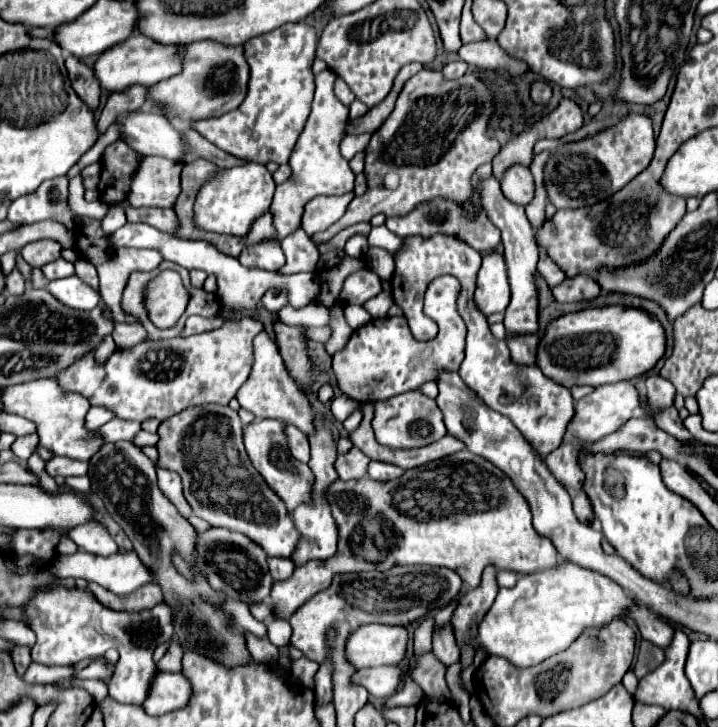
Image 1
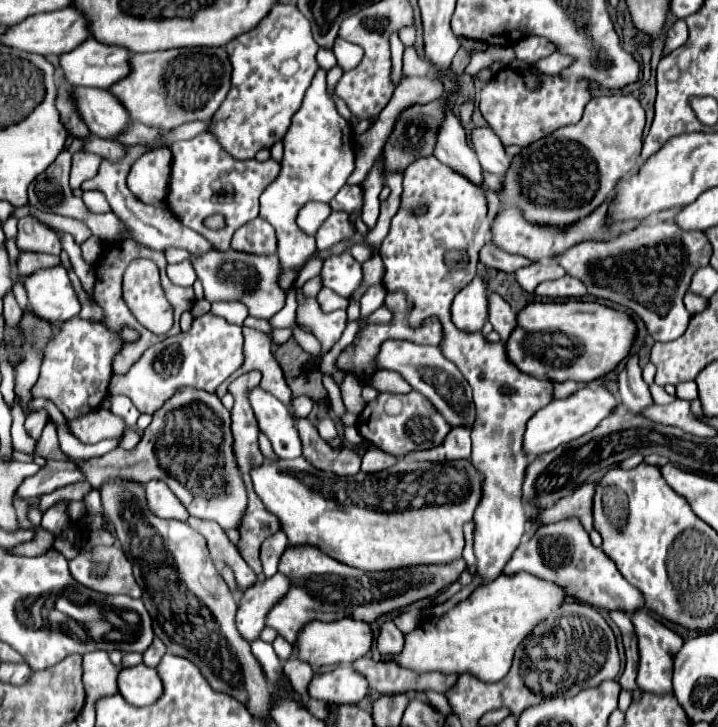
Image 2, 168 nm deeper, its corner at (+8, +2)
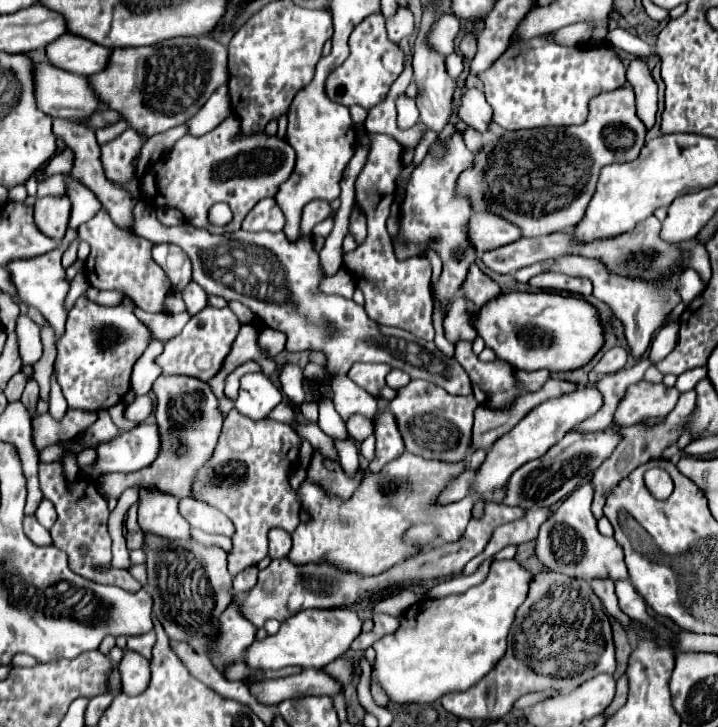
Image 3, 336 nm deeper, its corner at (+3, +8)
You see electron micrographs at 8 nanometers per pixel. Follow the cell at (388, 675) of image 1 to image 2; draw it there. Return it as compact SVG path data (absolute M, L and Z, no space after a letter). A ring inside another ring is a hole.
M338 666L336 670L316 674L310 682L310 696L328 704L358 704L368 696L368 680L352 666Z

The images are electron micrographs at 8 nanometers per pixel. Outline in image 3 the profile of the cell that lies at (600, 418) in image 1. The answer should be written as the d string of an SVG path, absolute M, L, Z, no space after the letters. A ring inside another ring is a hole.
M585 386L585 388L579 388L571 394L563 394L559 398L551 398L543 404L539 404L537 408L533 408L519 424L515 424L505 436L497 438L491 446L491 450L487 452L483 464L473 470L473 468L465 468L465 472L461 472L461 476L449 480L445 492L439 492L439 496L435 498L435 504L439 506L445 506L445 504L453 504L453 502L459 502L463 500L465 496L469 496L471 492L477 492L477 494L483 494L483 496L489 496L493 490L501 488L503 484L507 484L509 476L519 468L523 466L525 462L529 460L535 460L535 458L541 458L557 440L561 440L573 426L577 426L579 422L583 422L585 418L593 416L599 408L601 408L601 394L597 392L597 388L593 386Z

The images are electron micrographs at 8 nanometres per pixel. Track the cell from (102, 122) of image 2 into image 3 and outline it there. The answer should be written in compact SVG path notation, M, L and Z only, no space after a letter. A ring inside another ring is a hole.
M33 64L33 82L35 82L35 100L41 112L49 114L51 118L65 118L65 120L89 120L89 116L101 108L103 104L97 100L95 92L89 88L85 76L69 74L61 68L51 64Z

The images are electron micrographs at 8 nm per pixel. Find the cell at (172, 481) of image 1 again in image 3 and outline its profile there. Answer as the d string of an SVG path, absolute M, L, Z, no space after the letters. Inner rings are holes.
M143 488L139 494L139 526L143 530L143 534L153 534L159 536L163 540L175 542L175 540L189 540L189 524L183 520L183 516L177 510L177 498L169 496L165 492L159 490L147 490Z

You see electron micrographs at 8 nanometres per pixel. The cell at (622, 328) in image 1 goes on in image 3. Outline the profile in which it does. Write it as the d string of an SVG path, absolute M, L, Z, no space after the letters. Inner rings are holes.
M509 292L509 294L499 294L493 298L485 308L479 308L473 318L471 318L477 336L485 340L485 346L489 346L497 358L513 364L517 370L549 370L549 372L565 372L565 370L575 370L587 364L597 350L603 346L603 328L597 316L597 310L575 296L561 296L561 294L551 294L551 292Z

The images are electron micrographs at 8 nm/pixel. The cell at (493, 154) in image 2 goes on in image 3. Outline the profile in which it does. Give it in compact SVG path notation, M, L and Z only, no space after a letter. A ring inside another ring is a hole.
M469 88L461 100L457 102L457 116L465 124L477 128L479 132L487 132L487 124L491 122L491 106L485 100L485 94L479 88Z

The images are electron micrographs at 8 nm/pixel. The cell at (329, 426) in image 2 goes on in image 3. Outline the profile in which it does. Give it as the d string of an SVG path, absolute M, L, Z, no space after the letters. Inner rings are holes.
M303 402L299 406L299 414L307 420L307 422L317 422L317 404L315 402Z

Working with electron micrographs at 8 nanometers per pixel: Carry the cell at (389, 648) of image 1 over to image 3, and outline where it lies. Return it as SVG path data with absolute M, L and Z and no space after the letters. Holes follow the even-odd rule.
M309 608L285 620L277 634L253 642L247 648L243 660L245 664L249 664L249 668L261 668L261 670L279 670L285 666L323 668L325 664L343 656L359 632L361 632L361 618L349 608L333 608L333 610Z

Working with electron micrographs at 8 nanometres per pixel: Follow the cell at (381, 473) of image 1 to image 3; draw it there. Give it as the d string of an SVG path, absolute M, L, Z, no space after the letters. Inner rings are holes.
M383 412L379 416L375 426L375 438L377 438L377 458L369 466L371 472L379 472L387 462L395 460L405 450L397 428L397 420L393 420L391 412Z

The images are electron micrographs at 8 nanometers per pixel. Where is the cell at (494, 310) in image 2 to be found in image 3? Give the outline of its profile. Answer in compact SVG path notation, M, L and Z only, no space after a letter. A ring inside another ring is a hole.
M471 264L469 276L465 278L465 284L461 286L461 296L469 300L469 304L473 304L475 308L481 308L499 294L501 294L499 286L487 274L483 274L477 264Z

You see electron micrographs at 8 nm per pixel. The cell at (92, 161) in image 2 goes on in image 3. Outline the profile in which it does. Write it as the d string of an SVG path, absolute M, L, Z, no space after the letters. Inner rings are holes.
M122 119L113 125L99 128L99 130L95 130L95 134L97 134L97 142L99 142L99 144L105 144L105 142L109 142L109 140L116 138L128 127L128 122L125 119Z

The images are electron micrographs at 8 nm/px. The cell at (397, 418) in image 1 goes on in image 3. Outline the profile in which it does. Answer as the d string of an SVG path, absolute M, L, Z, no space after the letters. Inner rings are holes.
M411 380L407 386L397 390L397 396L389 402L389 412L397 418L407 452L427 460L461 462L467 460L469 454L473 412L477 406L479 404L473 394L451 396L427 380Z

